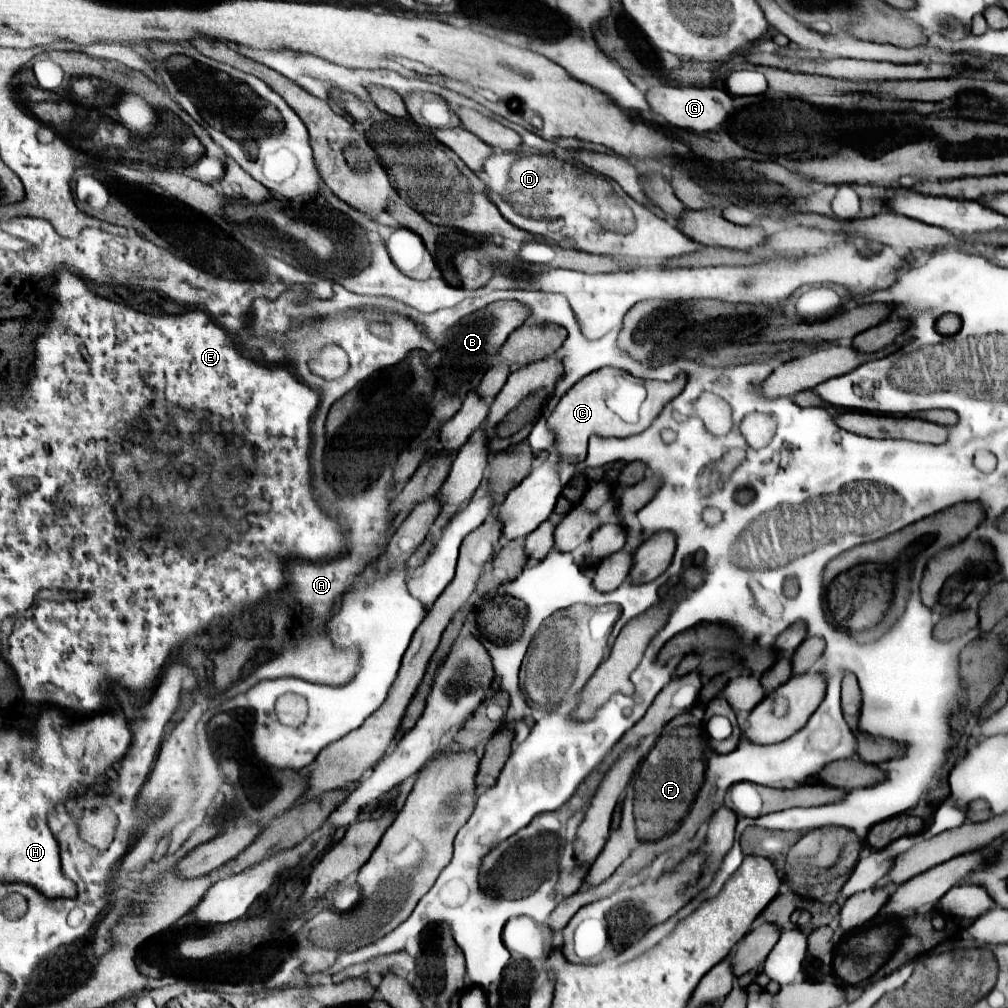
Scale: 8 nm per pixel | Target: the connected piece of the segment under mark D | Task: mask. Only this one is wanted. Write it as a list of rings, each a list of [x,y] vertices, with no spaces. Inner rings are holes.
[[[495,153],[485,161],[483,172],[478,176],[486,184],[489,198],[507,221],[535,237],[563,247],[609,257],[627,255],[631,259],[643,259],[651,263],[699,249],[699,245],[687,239],[675,223],[667,223],[647,207],[633,201],[615,181],[551,155],[541,157]],[[547,211],[549,217],[555,217],[556,220],[533,219],[543,215],[547,217]]]

